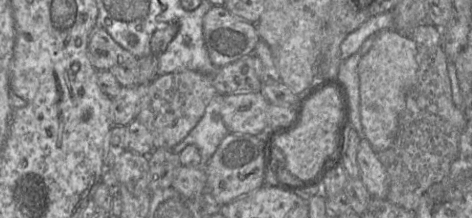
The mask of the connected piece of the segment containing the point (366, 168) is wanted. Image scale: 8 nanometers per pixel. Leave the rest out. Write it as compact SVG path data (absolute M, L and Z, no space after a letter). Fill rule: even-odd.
M360 138L357 161L360 179L373 197L385 199L389 190L389 178L386 169L378 159L377 153L366 138Z

